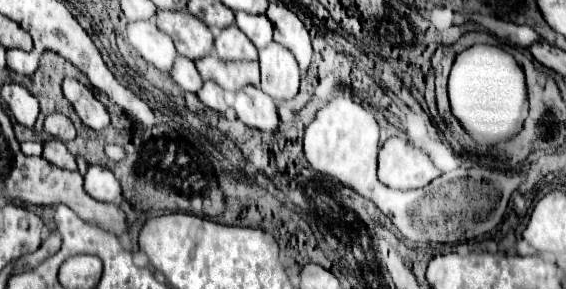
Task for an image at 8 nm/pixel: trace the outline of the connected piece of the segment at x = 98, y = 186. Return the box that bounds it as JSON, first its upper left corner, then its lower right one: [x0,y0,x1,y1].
[85,165,123,203]

